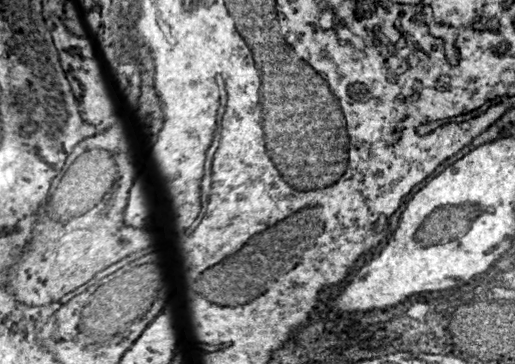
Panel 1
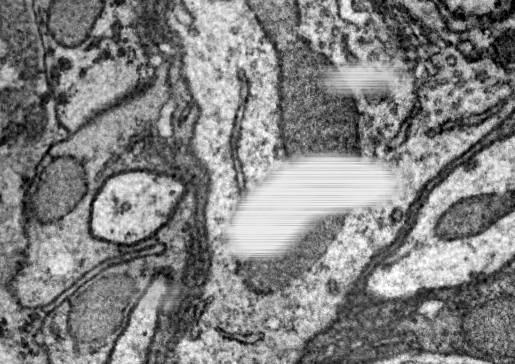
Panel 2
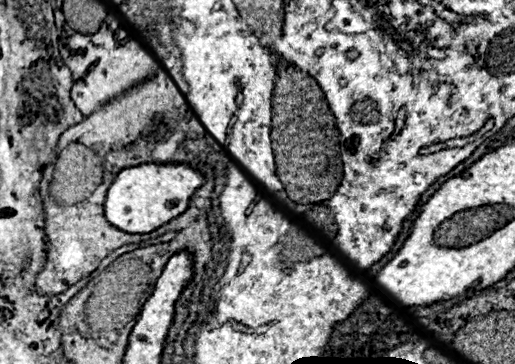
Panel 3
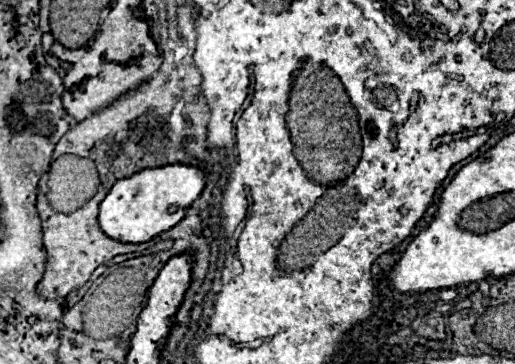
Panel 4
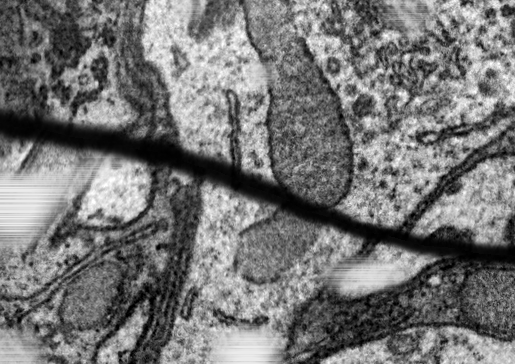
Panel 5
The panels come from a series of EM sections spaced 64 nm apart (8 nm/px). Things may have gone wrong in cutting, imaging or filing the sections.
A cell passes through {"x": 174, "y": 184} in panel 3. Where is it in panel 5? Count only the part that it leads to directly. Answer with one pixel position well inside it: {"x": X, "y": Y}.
{"x": 122, "y": 189}

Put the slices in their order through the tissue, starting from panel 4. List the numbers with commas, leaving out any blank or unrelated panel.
4, 3, 2, 1, 5

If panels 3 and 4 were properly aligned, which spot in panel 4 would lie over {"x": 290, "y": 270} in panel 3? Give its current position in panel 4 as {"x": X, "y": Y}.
{"x": 276, "y": 286}

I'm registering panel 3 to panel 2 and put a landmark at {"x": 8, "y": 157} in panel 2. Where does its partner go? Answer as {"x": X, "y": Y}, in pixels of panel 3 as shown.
{"x": 18, "y": 146}

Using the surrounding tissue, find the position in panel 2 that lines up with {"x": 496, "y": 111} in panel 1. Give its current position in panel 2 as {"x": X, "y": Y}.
{"x": 505, "y": 108}

